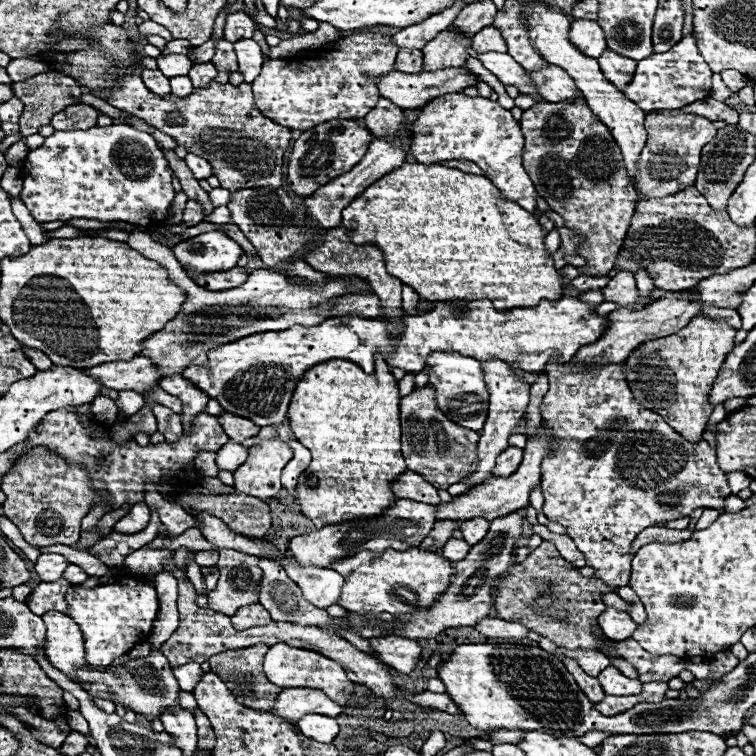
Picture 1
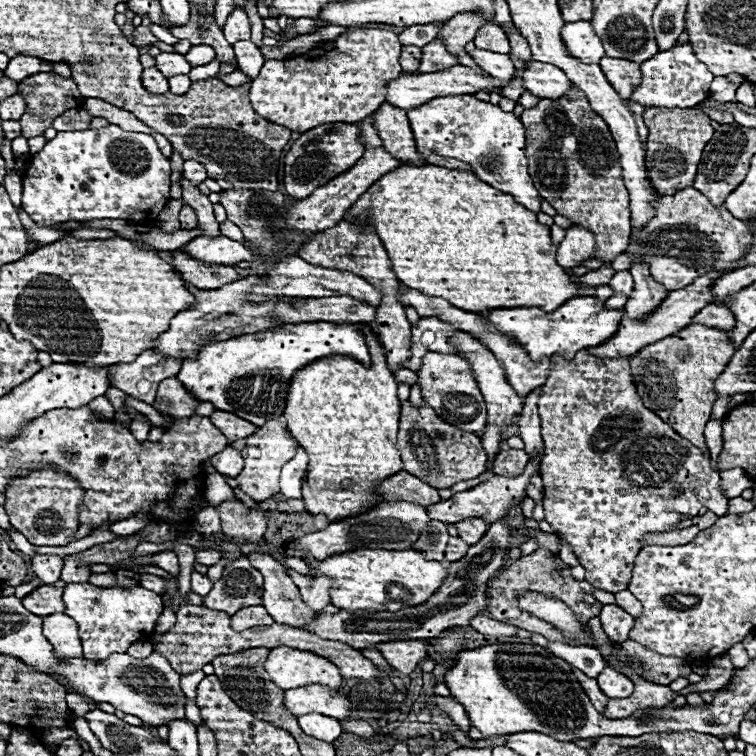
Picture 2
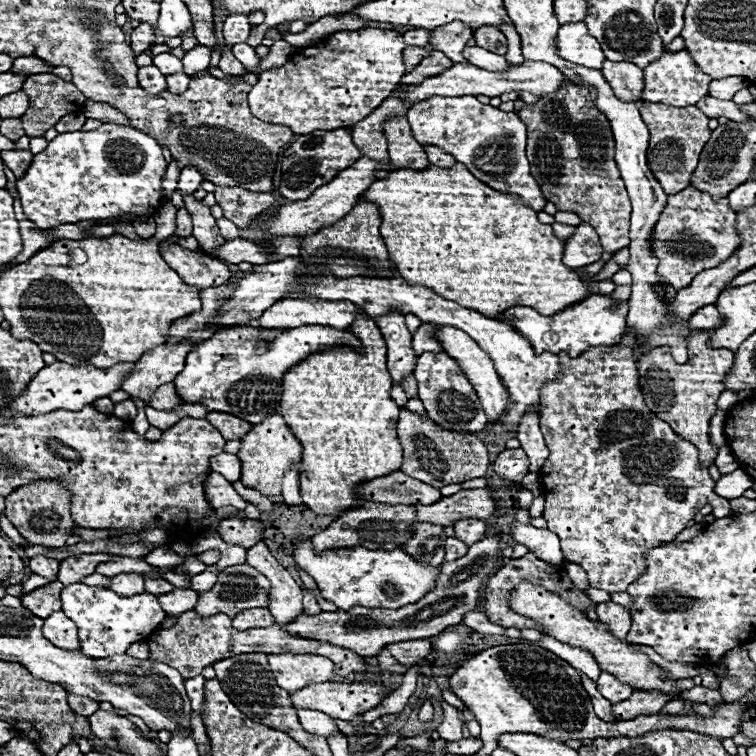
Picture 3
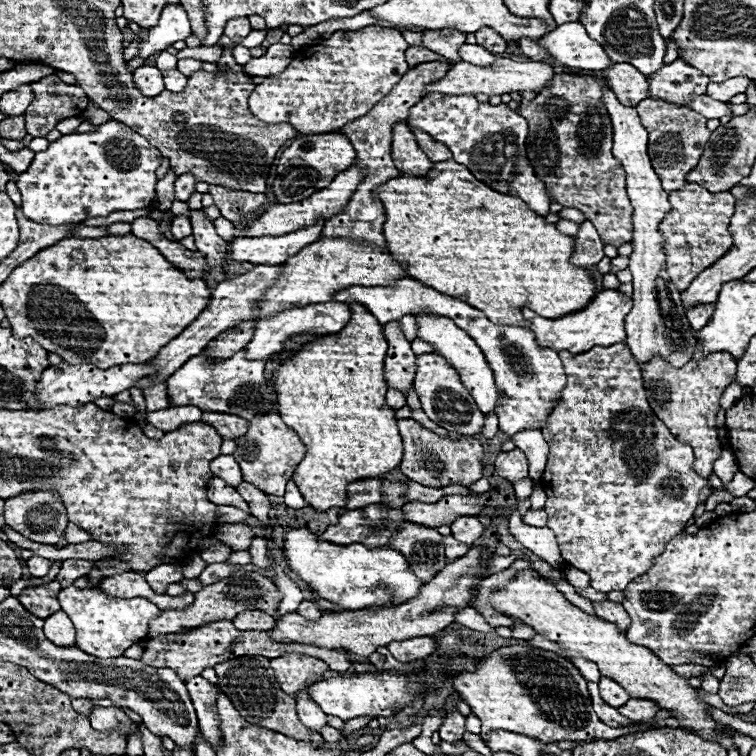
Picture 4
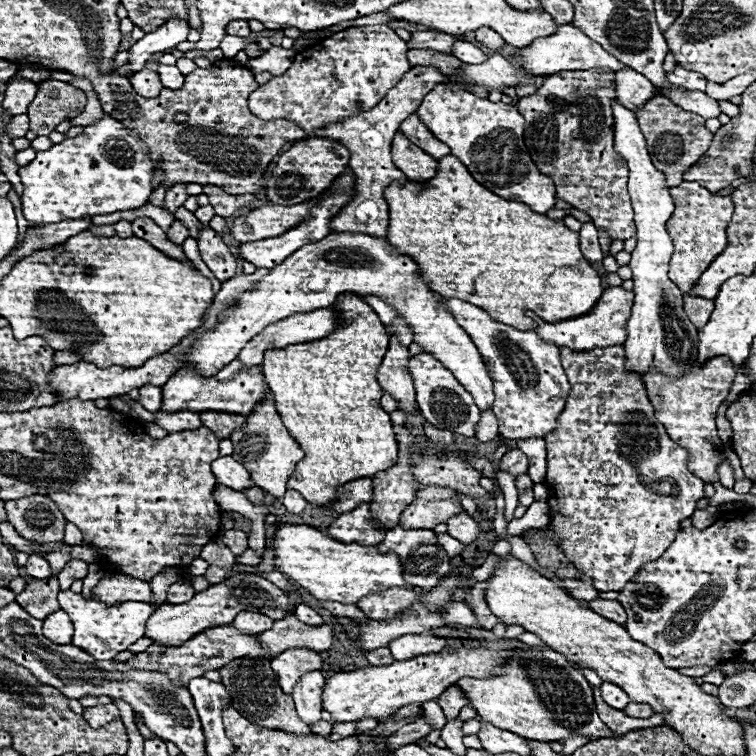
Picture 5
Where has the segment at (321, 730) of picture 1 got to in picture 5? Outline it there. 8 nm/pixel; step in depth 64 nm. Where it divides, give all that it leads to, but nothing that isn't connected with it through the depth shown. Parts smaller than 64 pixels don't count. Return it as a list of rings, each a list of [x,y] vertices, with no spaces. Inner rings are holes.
[[[306,672],[296,686],[292,688],[292,698],[296,702],[298,716],[306,724],[314,724],[320,718],[322,712],[322,686],[324,686],[324,676],[322,672]]]

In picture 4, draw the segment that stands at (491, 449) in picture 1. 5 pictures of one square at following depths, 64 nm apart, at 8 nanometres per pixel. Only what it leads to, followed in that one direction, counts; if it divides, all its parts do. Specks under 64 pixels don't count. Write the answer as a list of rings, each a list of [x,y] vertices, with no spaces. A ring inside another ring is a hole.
[[[416,314],[416,324],[418,324],[418,338],[428,342],[434,352],[442,358],[446,358],[454,368],[456,372],[460,374],[460,380],[462,384],[470,390],[470,394],[474,396],[478,408],[488,414],[488,412],[494,412],[496,404],[498,404],[498,392],[496,392],[496,384],[494,384],[494,374],[490,370],[490,366],[486,364],[486,358],[482,356],[480,348],[474,344],[474,340],[464,332],[460,330],[450,318],[446,316],[426,316],[426,314]]]

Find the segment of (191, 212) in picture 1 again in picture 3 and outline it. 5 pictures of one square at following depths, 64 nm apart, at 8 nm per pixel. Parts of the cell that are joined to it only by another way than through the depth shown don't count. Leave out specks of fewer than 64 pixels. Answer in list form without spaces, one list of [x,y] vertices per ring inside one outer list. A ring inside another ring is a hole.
[[[186,208],[178,210],[178,216],[176,216],[176,236],[180,238],[186,238],[192,234],[192,220],[190,220],[190,214]]]

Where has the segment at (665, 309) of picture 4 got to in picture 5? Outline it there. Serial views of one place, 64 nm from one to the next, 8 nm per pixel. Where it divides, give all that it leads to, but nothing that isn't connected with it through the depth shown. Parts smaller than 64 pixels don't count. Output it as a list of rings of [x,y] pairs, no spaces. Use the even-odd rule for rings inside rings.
[[[614,102],[614,148],[616,152],[628,162],[630,180],[628,192],[632,198],[634,208],[634,222],[636,222],[636,236],[638,244],[632,252],[630,268],[634,272],[634,306],[632,314],[626,324],[628,338],[624,342],[626,350],[626,370],[644,378],[650,370],[662,372],[668,378],[680,378],[686,370],[690,370],[696,362],[698,354],[698,330],[688,320],[682,308],[682,292],[680,288],[666,276],[668,262],[672,256],[672,238],[668,236],[666,222],[668,216],[674,212],[674,202],[670,196],[670,188],[666,186],[664,172],[656,170],[646,152],[646,142],[642,130],[638,128],[636,114],[624,108],[622,104]]]

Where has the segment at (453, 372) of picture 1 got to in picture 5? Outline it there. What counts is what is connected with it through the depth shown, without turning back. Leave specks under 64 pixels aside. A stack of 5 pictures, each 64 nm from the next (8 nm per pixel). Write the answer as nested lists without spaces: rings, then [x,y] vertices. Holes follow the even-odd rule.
[[[418,354],[412,356],[406,364],[414,388],[416,388],[416,402],[424,414],[424,418],[438,430],[450,430],[452,434],[462,436],[474,436],[474,428],[480,418],[480,410],[476,408],[470,392],[452,376],[450,370],[446,370],[438,360],[434,360],[430,354]]]

